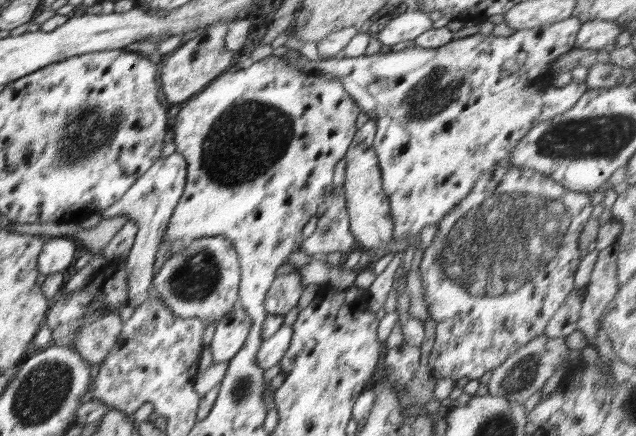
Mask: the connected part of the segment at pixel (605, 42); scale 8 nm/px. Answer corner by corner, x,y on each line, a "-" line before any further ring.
593,20
581,24
574,46
576,49
594,49
606,55
614,50
614,41
620,34
620,23
617,21

